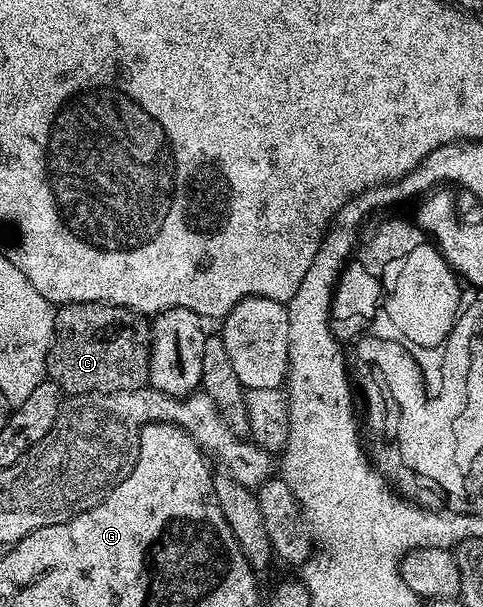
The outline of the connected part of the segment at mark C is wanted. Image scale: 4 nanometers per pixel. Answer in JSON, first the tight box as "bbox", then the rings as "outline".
{"bbox":[45,304,151,396],"outline":[[[63,304],[53,317],[53,341],[47,354],[45,371],[62,393],[86,396],[96,392],[122,392],[149,384],[149,346],[151,324],[142,313],[117,304]]]}

